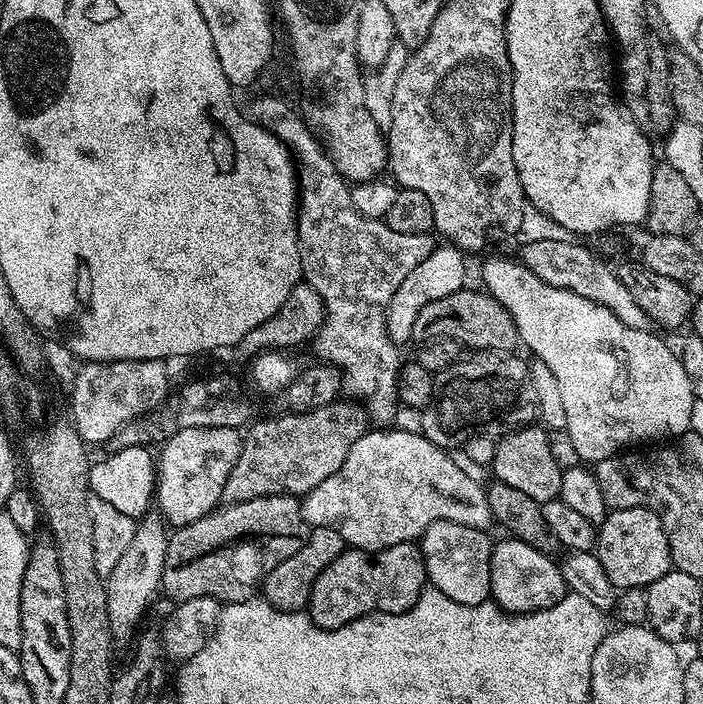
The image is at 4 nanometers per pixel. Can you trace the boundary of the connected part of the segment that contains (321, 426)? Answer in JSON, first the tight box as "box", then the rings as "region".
{"box":[221,402,369,505],"region":[[[356,402],[327,404],[309,412],[285,411],[284,416],[260,420],[240,441],[238,462],[226,478],[221,505],[250,502],[263,496],[303,498],[314,486],[326,482],[350,454],[350,446],[369,431],[367,411]]]}

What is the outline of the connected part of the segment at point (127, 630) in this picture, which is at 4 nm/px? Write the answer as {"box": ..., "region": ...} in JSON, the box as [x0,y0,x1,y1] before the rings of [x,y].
{"box":[106,511,169,642],"region":[[[149,511],[148,515],[137,523],[134,539],[130,542],[126,554],[122,554],[118,566],[114,566],[114,570],[106,577],[108,613],[113,641],[120,642],[128,639],[131,641],[137,635],[141,627],[140,619],[147,614],[148,607],[155,602],[156,592],[158,596],[161,591],[169,535],[164,517],[159,511]]]}

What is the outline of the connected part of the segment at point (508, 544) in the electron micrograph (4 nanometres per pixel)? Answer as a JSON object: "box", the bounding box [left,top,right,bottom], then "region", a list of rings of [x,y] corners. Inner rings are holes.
{"box":[490,538,566,616],"region":[[[503,538],[504,540],[496,540],[492,546],[490,554],[490,590],[492,591],[491,599],[504,612],[514,616],[526,616],[530,612],[541,612],[547,608],[553,608],[560,599],[566,595],[566,585],[560,566],[549,553],[534,550],[534,546],[530,546],[526,542],[515,538]]]}

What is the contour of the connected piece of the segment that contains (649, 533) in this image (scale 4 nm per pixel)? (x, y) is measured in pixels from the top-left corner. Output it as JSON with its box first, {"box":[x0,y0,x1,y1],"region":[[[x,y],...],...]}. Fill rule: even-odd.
{"box":[594,508,673,590],"region":[[[613,508],[598,526],[594,549],[606,578],[617,590],[625,588],[647,588],[658,582],[662,574],[673,571],[672,551],[662,530],[660,516],[645,508]]]}

